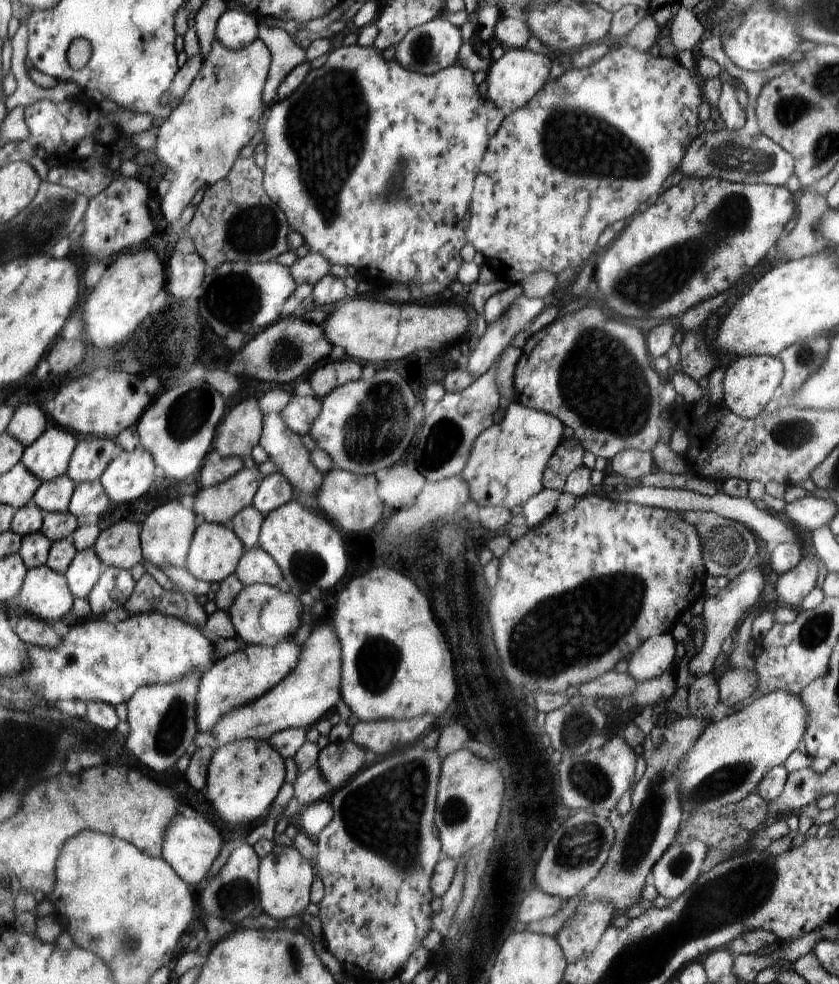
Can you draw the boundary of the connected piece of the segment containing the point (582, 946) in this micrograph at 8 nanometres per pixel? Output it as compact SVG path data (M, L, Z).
M603 903L578 906L577 911L556 935L567 962L576 962L593 953L611 925L613 917L611 907L606 907Z

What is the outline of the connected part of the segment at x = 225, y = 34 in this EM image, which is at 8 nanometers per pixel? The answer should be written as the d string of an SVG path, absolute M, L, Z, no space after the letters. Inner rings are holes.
M228 9L220 19L218 39L228 48L246 49L259 38L258 26L252 16L238 9Z

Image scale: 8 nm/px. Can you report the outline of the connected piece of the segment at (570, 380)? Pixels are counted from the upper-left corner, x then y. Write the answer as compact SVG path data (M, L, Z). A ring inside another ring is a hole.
M586 306L578 312L565 314L545 328L531 334L521 348L521 356L513 375L513 401L539 411L547 412L574 430L574 440L594 456L612 460L626 449L650 451L658 444L660 378L652 370L644 336L636 326L616 318L606 318L598 306Z

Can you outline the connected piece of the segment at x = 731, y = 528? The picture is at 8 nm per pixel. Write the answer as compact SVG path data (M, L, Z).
M686 511L683 518L695 526L699 531L699 538L703 545L703 558L710 576L738 576L748 566L752 556L756 554L756 538L752 530L744 523L725 519L719 514L708 511Z

